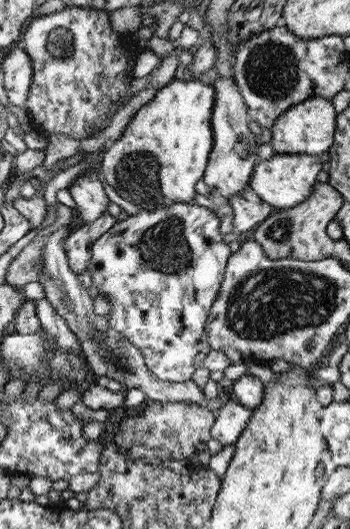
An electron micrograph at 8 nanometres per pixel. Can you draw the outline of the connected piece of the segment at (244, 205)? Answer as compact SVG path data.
M245 190L241 194L231 196L228 200L233 208L232 228L235 236L261 225L267 216L276 211L272 205L252 191Z

